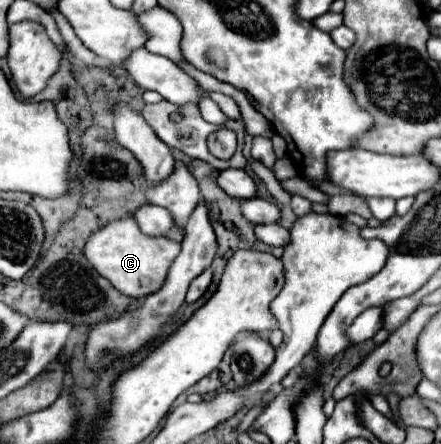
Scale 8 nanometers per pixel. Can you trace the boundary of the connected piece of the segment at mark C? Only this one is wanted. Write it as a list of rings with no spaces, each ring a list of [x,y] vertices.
[[[121,218],[115,222],[109,222],[99,232],[91,234],[91,238],[85,244],[85,258],[89,264],[107,278],[119,292],[131,296],[131,298],[147,298],[157,288],[163,286],[169,266],[181,252],[181,246],[167,238],[153,238],[139,230],[135,218]]]

